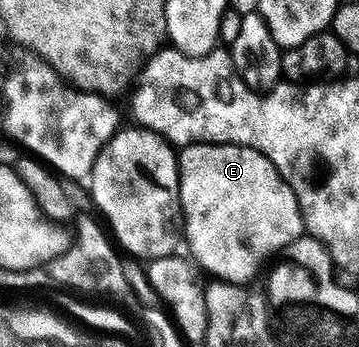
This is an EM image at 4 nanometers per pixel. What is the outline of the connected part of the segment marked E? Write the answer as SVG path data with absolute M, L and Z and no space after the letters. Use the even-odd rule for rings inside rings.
M191 142L189 146L181 147L177 151L177 156L178 202L182 205L180 222L184 227L184 242L185 245L186 242L190 245L189 257L203 271L206 269L211 279L239 284L253 283L271 259L281 255L288 244L303 237L300 204L292 188L260 152L247 146L221 146L219 142Z

